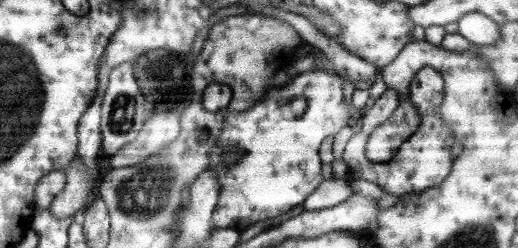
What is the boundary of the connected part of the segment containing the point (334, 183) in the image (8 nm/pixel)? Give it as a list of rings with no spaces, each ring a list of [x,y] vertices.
[[[338,178],[324,180],[324,184],[320,184],[312,194],[307,196],[302,208],[304,211],[313,211],[336,206],[346,201],[353,193],[346,180],[338,180]]]

